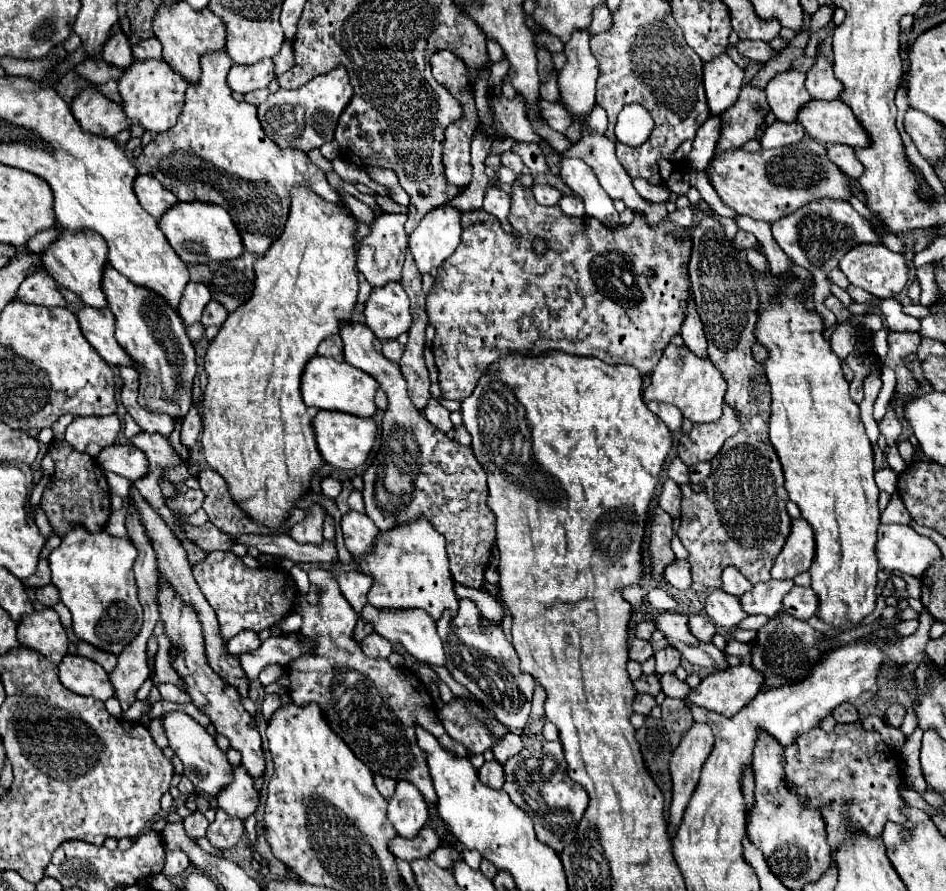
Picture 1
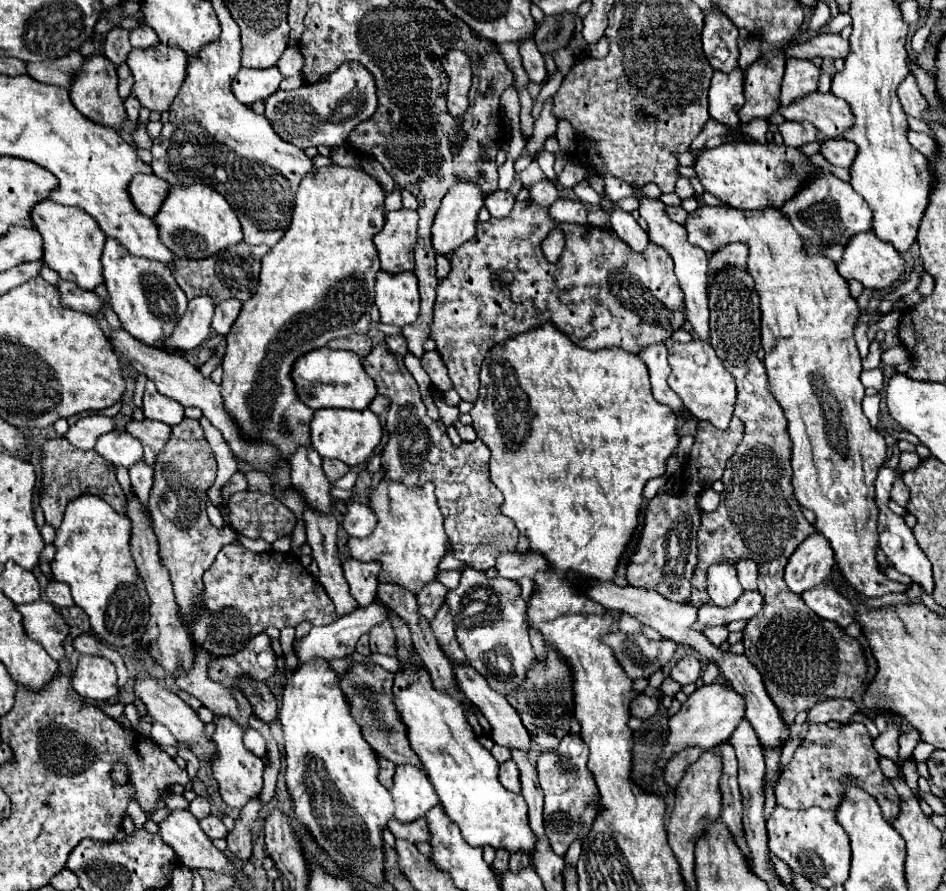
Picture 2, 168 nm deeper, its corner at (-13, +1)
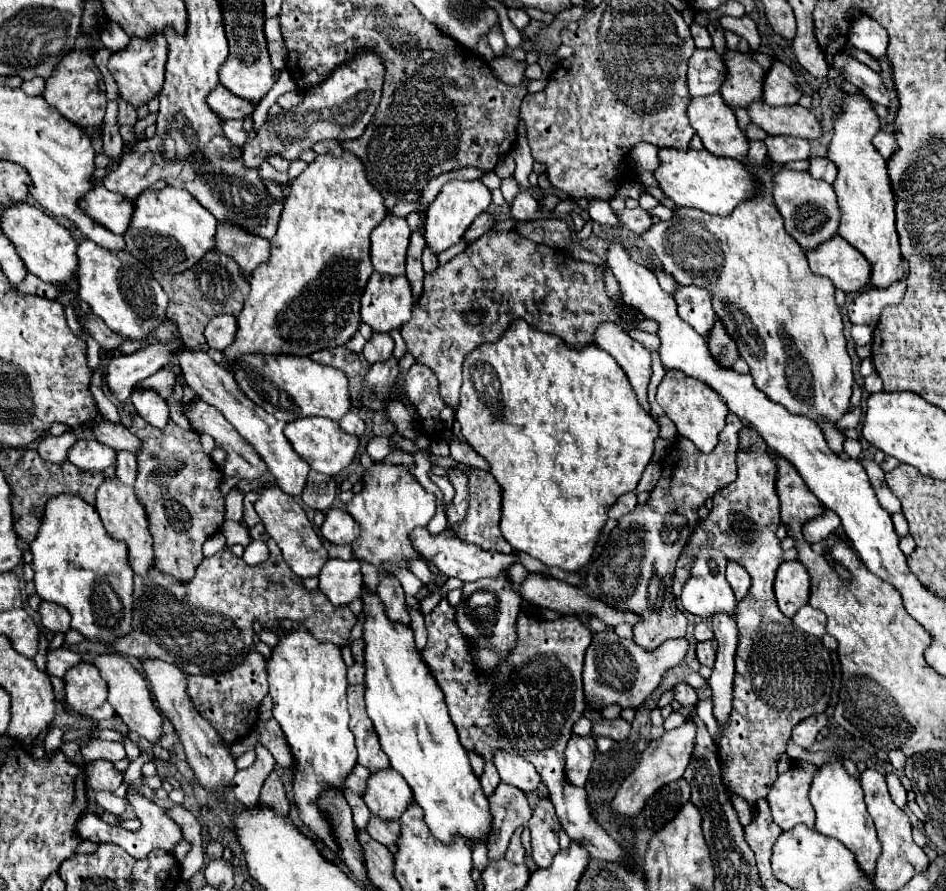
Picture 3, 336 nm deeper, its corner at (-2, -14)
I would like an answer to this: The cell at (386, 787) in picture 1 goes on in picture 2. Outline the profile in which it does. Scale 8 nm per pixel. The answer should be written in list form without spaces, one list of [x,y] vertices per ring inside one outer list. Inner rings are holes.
[[[380,758],[380,782],[382,782],[386,788],[392,788],[394,770],[396,770],[396,766],[394,766],[390,760]]]

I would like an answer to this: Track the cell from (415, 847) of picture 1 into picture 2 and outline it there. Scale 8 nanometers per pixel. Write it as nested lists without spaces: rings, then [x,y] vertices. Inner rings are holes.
[[[426,818],[414,820],[412,824],[402,824],[402,822],[398,822],[398,820],[392,820],[392,822],[388,822],[388,830],[390,830],[396,838],[408,840],[410,844],[428,842],[428,836],[430,836],[430,828],[428,828],[428,820],[426,820]]]

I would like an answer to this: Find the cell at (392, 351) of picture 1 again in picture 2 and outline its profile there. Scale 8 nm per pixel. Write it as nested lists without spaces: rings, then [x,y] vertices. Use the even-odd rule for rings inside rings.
[[[398,334],[398,336],[386,336],[386,344],[388,344],[388,348],[394,354],[400,354],[400,356],[408,354],[408,346],[406,346],[406,340],[404,340],[402,334]]]

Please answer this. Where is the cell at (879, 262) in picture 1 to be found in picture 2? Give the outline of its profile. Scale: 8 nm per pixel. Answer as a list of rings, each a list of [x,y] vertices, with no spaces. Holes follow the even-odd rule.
[[[866,232],[866,234],[854,236],[848,242],[844,250],[844,258],[838,264],[838,272],[846,280],[852,280],[852,278],[860,280],[862,286],[868,290],[882,290],[882,288],[894,286],[898,280],[904,278],[904,266],[906,266],[906,260],[902,258],[900,252],[892,248],[892,244],[878,240],[878,236],[872,232]]]

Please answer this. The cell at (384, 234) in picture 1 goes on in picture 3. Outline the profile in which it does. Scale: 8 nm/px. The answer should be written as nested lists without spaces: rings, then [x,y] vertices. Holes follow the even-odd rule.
[[[387,215],[371,233],[371,261],[377,273],[405,273],[405,253],[409,245],[409,227],[405,217]]]

